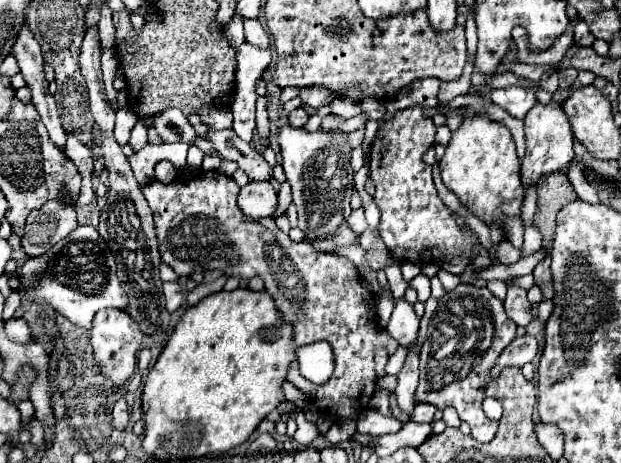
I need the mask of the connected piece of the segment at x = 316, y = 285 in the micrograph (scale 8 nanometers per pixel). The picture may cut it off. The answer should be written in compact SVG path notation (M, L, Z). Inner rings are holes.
M218 171L202 173L196 179L184 181L178 179L172 185L162 185L158 181L150 181L142 187L142 193L154 213L156 235L160 241L160 255L166 265L170 265L178 275L192 275L198 269L222 269L230 277L252 279L262 277L266 283L266 291L274 297L276 307L282 311L284 319L288 319L294 327L294 341L296 345L310 345L316 341L328 341L334 353L334 375L324 385L314 385L304 379L298 371L298 361L290 363L288 381L294 383L302 393L306 393L316 405L332 405L330 411L338 419L354 417L366 411L368 401L376 389L376 371L374 371L374 353L376 347L386 347L390 353L398 349L398 343L386 333L376 331L374 307L376 297L370 293L358 279L358 271L346 257L316 251L310 243L294 243L286 233L282 233L274 219L264 217L260 221L248 219L236 205L240 187L232 181L232 177L222 175Z

